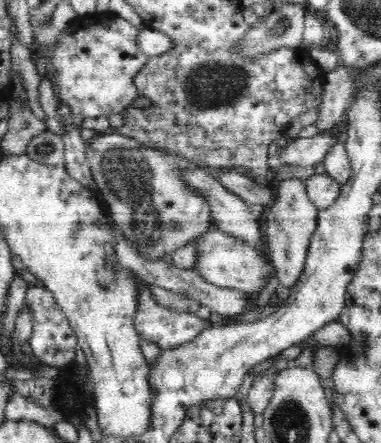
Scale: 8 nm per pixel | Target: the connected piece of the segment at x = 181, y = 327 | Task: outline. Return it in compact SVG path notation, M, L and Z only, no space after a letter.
M148 283L139 284L138 306L133 320L140 338L166 350L190 342L201 330L212 325L209 319L200 319L194 313L158 305L148 287Z

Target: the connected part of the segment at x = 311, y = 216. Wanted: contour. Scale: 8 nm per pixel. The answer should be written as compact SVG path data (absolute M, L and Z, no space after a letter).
M289 178L276 184L275 202L266 220L266 242L280 285L293 287L304 270L304 263L312 233L316 230L318 208L310 201L304 179Z

